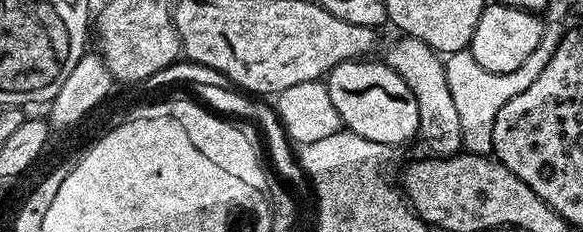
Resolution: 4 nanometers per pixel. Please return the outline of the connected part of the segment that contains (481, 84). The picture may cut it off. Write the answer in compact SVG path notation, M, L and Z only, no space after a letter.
M561 20L548 21L543 30L543 38L537 49L532 52L531 58L519 66L511 74L495 74L491 70L485 70L479 66L472 52L450 52L444 57L445 73L447 74L447 86L451 89L451 98L459 113L459 126L463 126L463 148L466 152L489 154L493 150L493 131L495 130L495 118L515 94L523 94L539 74L543 74L543 66L551 62L555 50L559 50L559 42L563 42L567 24Z

